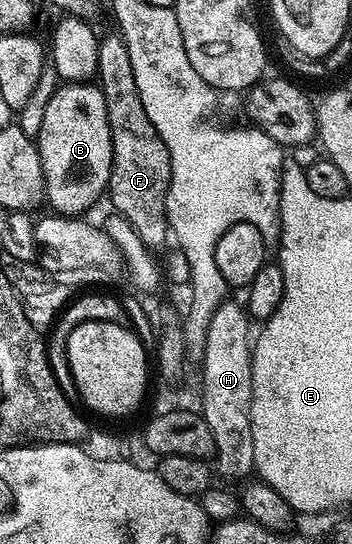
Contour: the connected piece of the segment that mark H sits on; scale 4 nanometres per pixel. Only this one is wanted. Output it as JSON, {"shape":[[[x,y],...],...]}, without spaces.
{"shape":[[[226,299],[212,316],[207,329],[205,356],[199,361],[201,365],[201,406],[199,409],[204,414],[205,422],[211,427],[212,437],[215,438],[216,476],[218,478],[221,476],[225,481],[245,483],[255,473],[255,443],[251,439],[251,423],[249,422],[249,412],[253,402],[253,350],[251,333],[249,337],[250,318],[238,302],[237,305],[233,299]]]}

